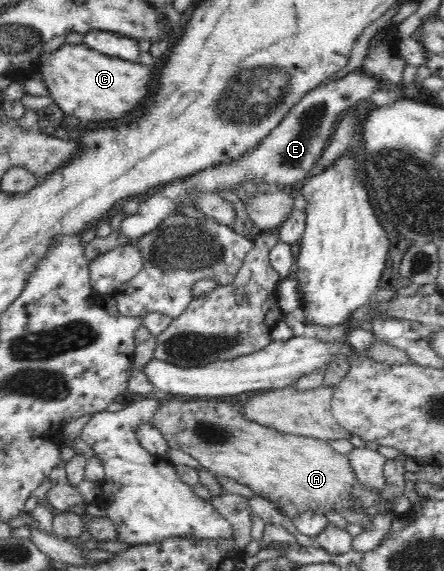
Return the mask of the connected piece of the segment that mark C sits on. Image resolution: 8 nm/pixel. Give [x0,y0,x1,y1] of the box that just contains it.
[38,43,152,125]

